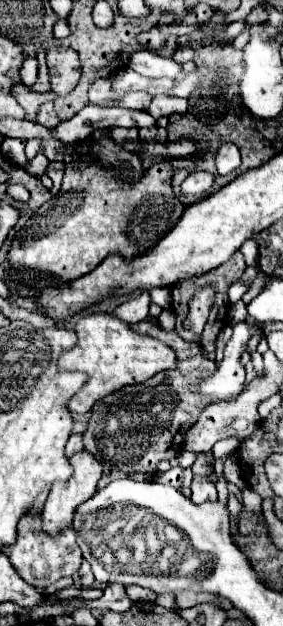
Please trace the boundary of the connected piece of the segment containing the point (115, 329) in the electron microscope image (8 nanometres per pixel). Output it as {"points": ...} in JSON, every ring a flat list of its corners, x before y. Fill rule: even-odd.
{"points":[[98,312,84,316,76,322,74,330,78,334,78,344,76,348,64,352,58,362,60,370,80,370,88,374,88,382,70,402,72,414,90,412,92,406,104,396,114,394,124,386,142,384,152,376,156,376,158,372,176,368,176,354,170,346,152,336,142,336,134,332,128,322,116,318,114,314]]}

